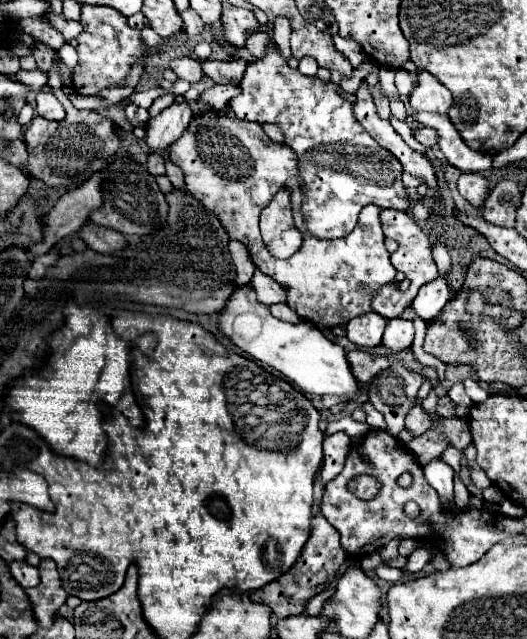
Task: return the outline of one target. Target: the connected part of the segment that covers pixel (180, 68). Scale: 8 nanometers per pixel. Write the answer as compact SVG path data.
M175 58L169 62L169 68L181 78L181 80L187 80L187 82L199 82L203 78L203 70L201 70L201 62L195 60L195 58Z

